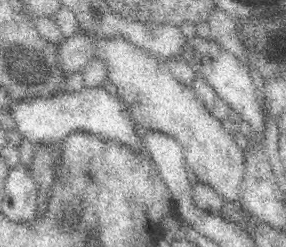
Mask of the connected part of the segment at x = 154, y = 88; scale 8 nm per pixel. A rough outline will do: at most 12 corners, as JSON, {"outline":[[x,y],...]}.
{"outline":[[81,23],[135,126],[237,208],[243,154],[159,56]]}

